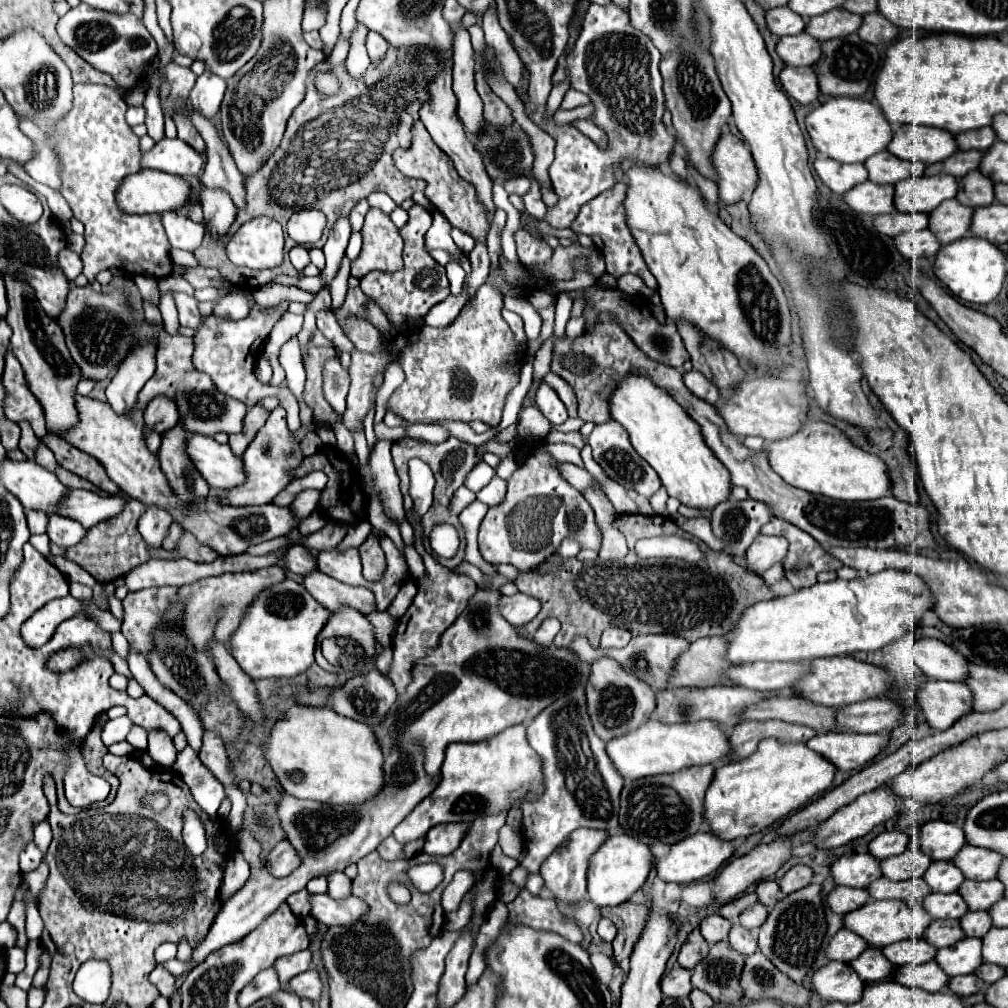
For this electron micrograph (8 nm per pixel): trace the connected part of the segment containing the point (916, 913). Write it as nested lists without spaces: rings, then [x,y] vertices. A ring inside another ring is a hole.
[[[868,901],[864,907],[850,911],[844,915],[844,927],[860,935],[870,947],[886,947],[888,943],[910,939],[910,937],[920,937],[932,917],[924,913],[922,909],[910,909],[904,901]]]

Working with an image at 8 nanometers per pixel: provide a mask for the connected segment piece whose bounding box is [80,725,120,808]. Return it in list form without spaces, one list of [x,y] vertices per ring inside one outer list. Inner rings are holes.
[[[94,725],[94,729],[84,737],[84,743],[80,745],[80,753],[82,753],[84,761],[86,761],[88,771],[94,775],[105,778],[111,785],[110,795],[108,795],[106,800],[97,804],[96,807],[98,808],[99,806],[108,805],[115,799],[120,783],[115,775],[110,775],[103,767],[102,757],[108,753],[108,747],[106,747],[106,745],[102,743],[102,739],[100,739],[100,727],[98,727],[98,731],[96,731],[96,727],[98,727],[98,725]]]

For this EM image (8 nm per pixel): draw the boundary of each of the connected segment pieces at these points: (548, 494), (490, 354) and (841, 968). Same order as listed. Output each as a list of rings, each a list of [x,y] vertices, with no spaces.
[[[522,449],[526,453],[524,463],[518,467],[518,471],[508,479],[508,493],[504,503],[490,507],[482,525],[480,525],[480,533],[478,533],[478,543],[480,543],[480,553],[482,557],[492,563],[492,565],[500,565],[500,563],[510,563],[522,571],[530,571],[534,567],[538,567],[540,563],[544,563],[544,559],[548,559],[548,555],[552,555],[560,543],[566,537],[574,537],[582,549],[600,549],[600,529],[594,521],[594,511],[590,507],[590,503],[584,499],[584,495],[574,489],[556,469],[556,459],[550,457],[548,453],[542,453],[538,449]]]
[[[489,284],[479,287],[476,296],[472,300],[472,305],[466,307],[454,323],[442,329],[434,327],[418,327],[408,331],[406,335],[400,333],[388,343],[388,355],[386,357],[376,357],[370,353],[354,351],[352,361],[348,367],[350,375],[350,391],[348,391],[348,413],[344,413],[344,423],[346,427],[358,425],[370,407],[374,407],[376,399],[376,387],[372,385],[372,377],[376,371],[384,373],[384,367],[390,361],[400,361],[402,369],[406,373],[406,381],[392,393],[388,401],[388,409],[404,417],[408,423],[430,423],[430,421],[440,421],[440,419],[454,419],[454,421],[484,421],[488,425],[498,425],[502,421],[502,407],[506,393],[520,381],[520,369],[522,369],[522,359],[518,345],[514,341],[512,329],[506,325],[502,319],[501,310],[503,308],[503,296]]]
[[[830,961],[812,975],[812,989],[824,1001],[856,1003],[862,995],[864,983],[848,963]]]

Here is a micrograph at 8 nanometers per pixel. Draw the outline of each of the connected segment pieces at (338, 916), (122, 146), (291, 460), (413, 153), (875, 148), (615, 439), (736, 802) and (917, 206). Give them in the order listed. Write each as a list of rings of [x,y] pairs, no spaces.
[[[312,895],[312,915],[324,925],[352,925],[368,913],[368,905],[358,897],[332,899],[330,895]]]
[[[80,83],[74,85],[72,111],[60,121],[60,125],[52,127],[56,137],[50,145],[58,151],[64,167],[60,193],[70,203],[74,217],[86,227],[82,261],[88,285],[92,285],[96,275],[110,265],[130,275],[150,275],[154,279],[164,279],[172,273],[170,243],[160,215],[130,215],[116,205],[116,189],[124,177],[140,171],[142,157],[138,137],[124,119],[126,109],[128,105],[118,91],[104,85]]]
[[[276,407],[266,425],[256,433],[254,441],[248,445],[248,449],[242,455],[244,459],[244,471],[248,475],[248,483],[228,491],[224,495],[226,503],[232,505],[264,505],[272,503],[272,499],[294,479],[294,469],[300,467],[304,455],[300,449],[300,441],[294,437],[294,433],[286,425],[286,411],[282,407]]]
[[[420,121],[412,129],[412,133],[414,133],[412,149],[406,149],[400,155],[393,156],[396,167],[407,177],[426,179],[428,181],[428,189],[424,191],[426,197],[432,201],[432,205],[438,211],[442,211],[446,215],[446,219],[452,223],[452,227],[472,235],[476,241],[480,239],[482,243],[486,243],[488,209],[480,203],[474,185],[458,175],[458,171],[452,167],[452,161],[448,159],[448,155],[444,155],[440,151],[440,147],[436,147],[436,143],[432,143],[432,137],[428,135],[426,127]]]
[[[830,97],[812,109],[806,115],[806,131],[816,151],[838,163],[864,163],[870,155],[884,151],[888,147],[888,139],[892,139],[892,129],[880,107],[854,97]]]
[[[608,421],[608,423],[596,425],[594,431],[588,435],[588,445],[592,447],[594,459],[606,471],[606,475],[610,479],[614,479],[616,483],[620,483],[622,487],[634,489],[634,491],[638,491],[644,497],[652,497],[660,489],[662,483],[660,483],[656,471],[640,455],[636,455],[634,447],[630,445],[628,433],[624,431],[624,427],[618,421]]]
[[[764,739],[758,751],[748,759],[732,761],[716,769],[714,781],[706,791],[706,821],[710,829],[722,839],[748,837],[760,833],[776,821],[790,817],[802,809],[814,795],[824,793],[834,781],[836,767],[808,749],[806,743],[780,743],[778,739]]]
[[[952,175],[908,177],[894,185],[894,205],[902,213],[930,213],[942,201],[956,197],[958,181]]]

